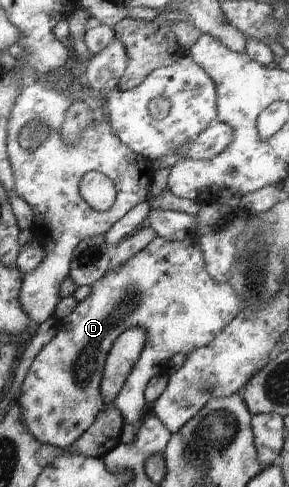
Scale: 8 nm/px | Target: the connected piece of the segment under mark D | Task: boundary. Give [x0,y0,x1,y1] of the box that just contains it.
[17,235,244,450]

